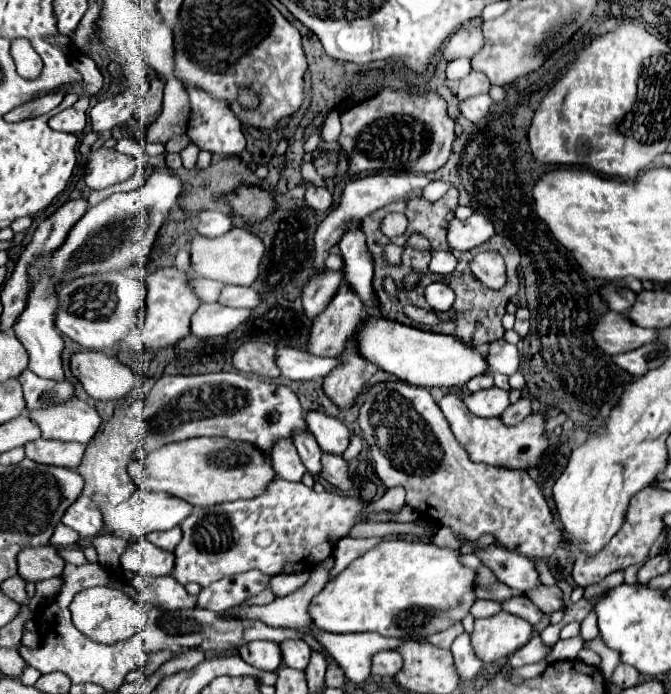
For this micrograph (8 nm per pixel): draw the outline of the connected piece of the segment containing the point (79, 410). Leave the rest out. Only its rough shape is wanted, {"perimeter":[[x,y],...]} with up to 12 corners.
{"perimeter":[[78,398],[26,410],[42,438],[88,444],[102,422]]}

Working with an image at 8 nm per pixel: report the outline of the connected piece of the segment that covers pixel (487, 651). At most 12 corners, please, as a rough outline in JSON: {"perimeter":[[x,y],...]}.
{"perimeter":[[500,612],[474,622],[472,648],[482,662],[512,656],[532,626]]}

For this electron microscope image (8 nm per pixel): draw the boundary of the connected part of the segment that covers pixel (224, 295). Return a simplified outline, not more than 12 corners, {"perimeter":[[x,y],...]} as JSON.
{"perimeter":[[224,286],[218,302],[254,308],[258,292],[248,286]]}

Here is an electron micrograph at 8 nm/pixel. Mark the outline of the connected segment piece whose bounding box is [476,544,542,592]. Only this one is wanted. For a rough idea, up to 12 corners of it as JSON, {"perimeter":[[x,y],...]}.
{"perimeter":[[496,544],[476,556],[510,588],[542,586],[534,560]]}

